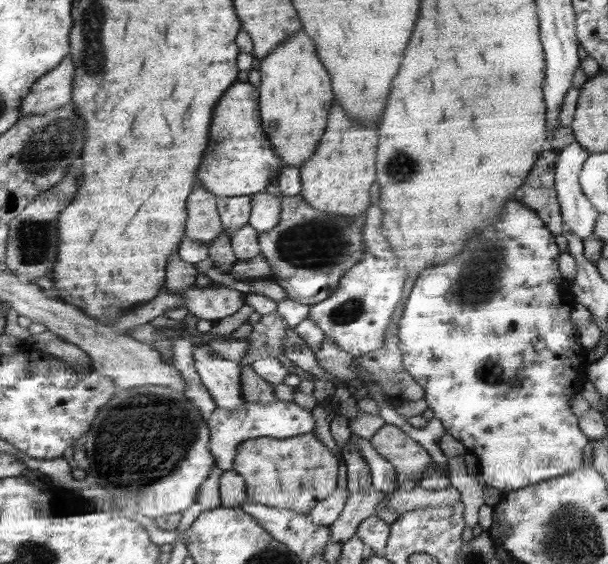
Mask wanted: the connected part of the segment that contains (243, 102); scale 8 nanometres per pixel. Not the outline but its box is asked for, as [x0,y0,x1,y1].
[198,81,283,197]

